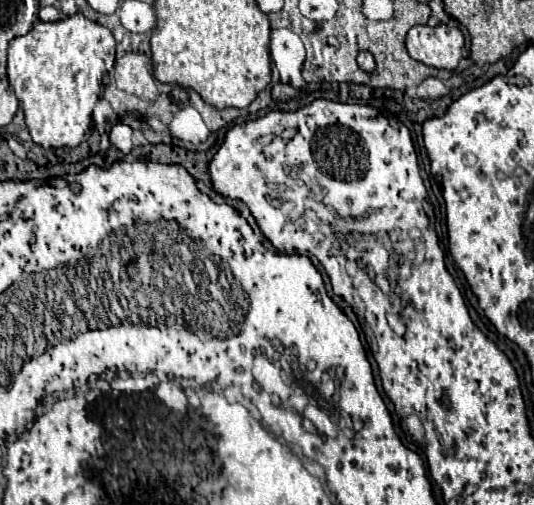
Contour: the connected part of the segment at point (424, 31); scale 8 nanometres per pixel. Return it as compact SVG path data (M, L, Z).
M445 24L439 26L413 26L407 32L407 52L421 64L455 70L463 52L465 38L459 28Z

